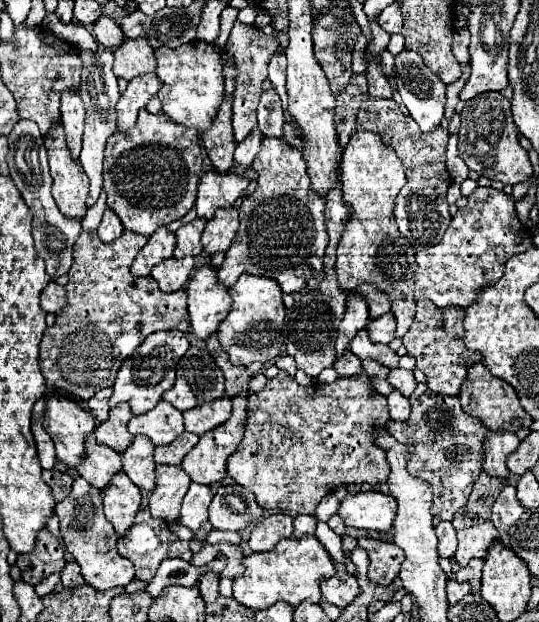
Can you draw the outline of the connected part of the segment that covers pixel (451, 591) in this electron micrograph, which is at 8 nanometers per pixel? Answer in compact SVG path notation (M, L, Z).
M451 579L447 583L447 601L449 601L449 605L459 603L469 591L471 591L471 585L469 583L459 583L459 581Z

